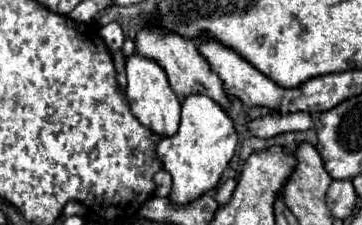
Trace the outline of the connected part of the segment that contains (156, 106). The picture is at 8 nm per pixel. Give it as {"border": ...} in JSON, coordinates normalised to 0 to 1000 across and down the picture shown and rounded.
{"border":[[[384,240],[356,249],[351,276],[345,276],[345,302],[351,302],[351,409],[345,418],[351,418],[351,453],[356,453],[356,480],[362,480],[367,516],[401,569],[412,569],[423,596],[434,596],[445,613],[478,604],[494,569],[500,453],[483,427],[483,409],[472,400],[450,302],[434,276],[412,267],[412,258],[395,258]]]}

